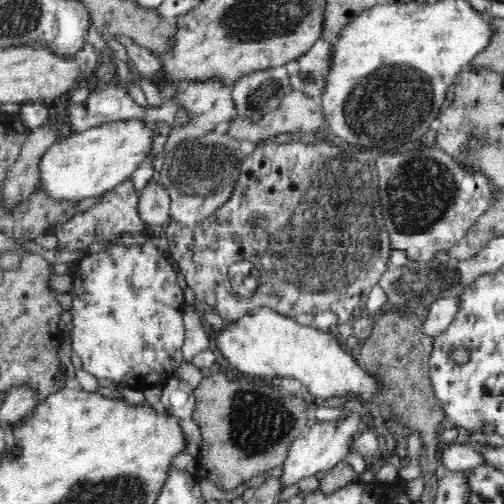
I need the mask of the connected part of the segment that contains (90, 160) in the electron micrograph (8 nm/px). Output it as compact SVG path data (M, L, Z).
M137 118L107 122L100 126L83 131L74 131L58 141L58 144L50 146L50 150L42 156L40 167L42 167L42 180L38 188L47 192L56 199L74 200L78 202L92 196L100 196L115 186L131 180L132 174L138 170L140 162L149 156L152 150L154 138L160 136L154 122L144 121Z

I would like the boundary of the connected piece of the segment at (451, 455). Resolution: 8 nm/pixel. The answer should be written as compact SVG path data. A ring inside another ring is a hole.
M459 441L450 446L446 446L440 450L440 463L446 471L458 472L458 471L474 471L480 466L488 466L488 459L482 455L482 451L476 450L476 445L467 441Z

